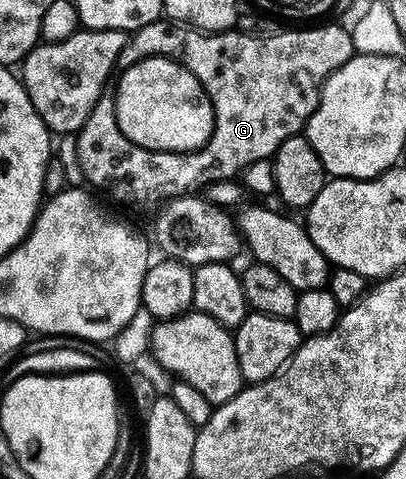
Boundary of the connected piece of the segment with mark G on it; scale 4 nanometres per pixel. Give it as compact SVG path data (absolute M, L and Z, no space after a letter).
M166 18L149 22L149 26L141 26L128 35L121 54L117 54L116 69L131 67L147 56L170 57L183 64L200 80L201 86L212 100L215 111L212 136L195 151L154 152L143 149L131 142L118 128L115 120L115 97L104 94L99 97L89 118L85 118L74 137L79 168L92 189L100 188L113 199L120 200L123 204L132 204L135 208L151 208L154 204L163 206L179 196L198 193L213 182L242 177L243 171L253 166L253 162L271 160L285 138L293 138L306 129L309 118L319 105L323 83L354 55L356 50L351 33L339 24L319 24L316 28L299 28L296 32L276 30L269 36L254 36L238 30L200 32L189 24L176 24Z

